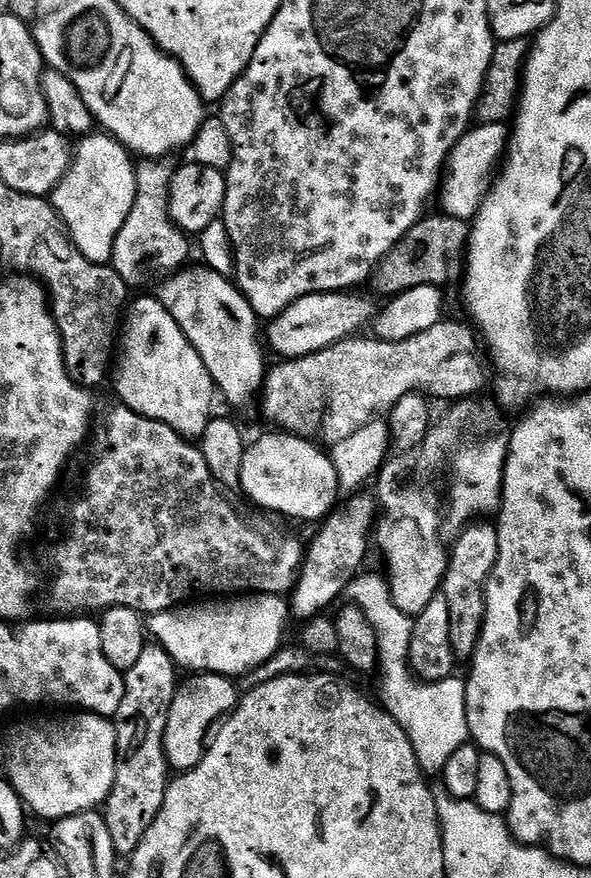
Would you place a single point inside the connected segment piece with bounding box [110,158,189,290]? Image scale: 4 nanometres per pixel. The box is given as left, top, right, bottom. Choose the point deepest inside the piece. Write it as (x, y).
(148, 240)

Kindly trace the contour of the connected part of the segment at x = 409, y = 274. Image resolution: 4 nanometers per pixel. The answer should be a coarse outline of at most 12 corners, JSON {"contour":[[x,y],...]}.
{"contour":[[429,215],[376,265],[395,298],[444,286],[468,251],[469,221]]}

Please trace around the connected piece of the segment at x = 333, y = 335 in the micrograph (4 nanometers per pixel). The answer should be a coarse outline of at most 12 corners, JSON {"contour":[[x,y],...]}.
{"contour":[[354,292],[306,295],[266,326],[281,359],[357,335],[378,306]]}

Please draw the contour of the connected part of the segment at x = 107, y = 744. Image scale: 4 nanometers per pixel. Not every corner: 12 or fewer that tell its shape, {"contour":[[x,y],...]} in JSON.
{"contour":[[100,714],[24,728],[6,779],[48,822],[104,804],[116,725]]}

